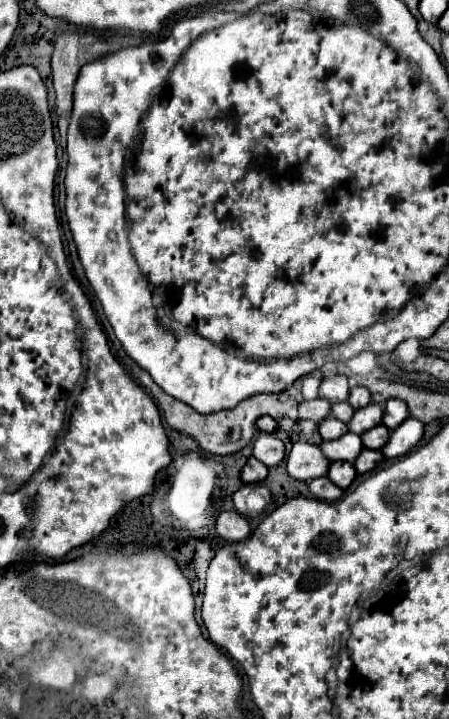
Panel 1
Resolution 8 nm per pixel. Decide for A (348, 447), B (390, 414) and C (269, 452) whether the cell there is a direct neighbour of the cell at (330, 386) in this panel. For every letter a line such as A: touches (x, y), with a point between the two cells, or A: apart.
A: apart
B: apart
C: apart

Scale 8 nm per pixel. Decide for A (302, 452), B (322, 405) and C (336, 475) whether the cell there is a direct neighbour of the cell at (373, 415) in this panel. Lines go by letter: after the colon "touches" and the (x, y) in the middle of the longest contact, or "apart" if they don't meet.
A: apart
B: apart
C: apart

